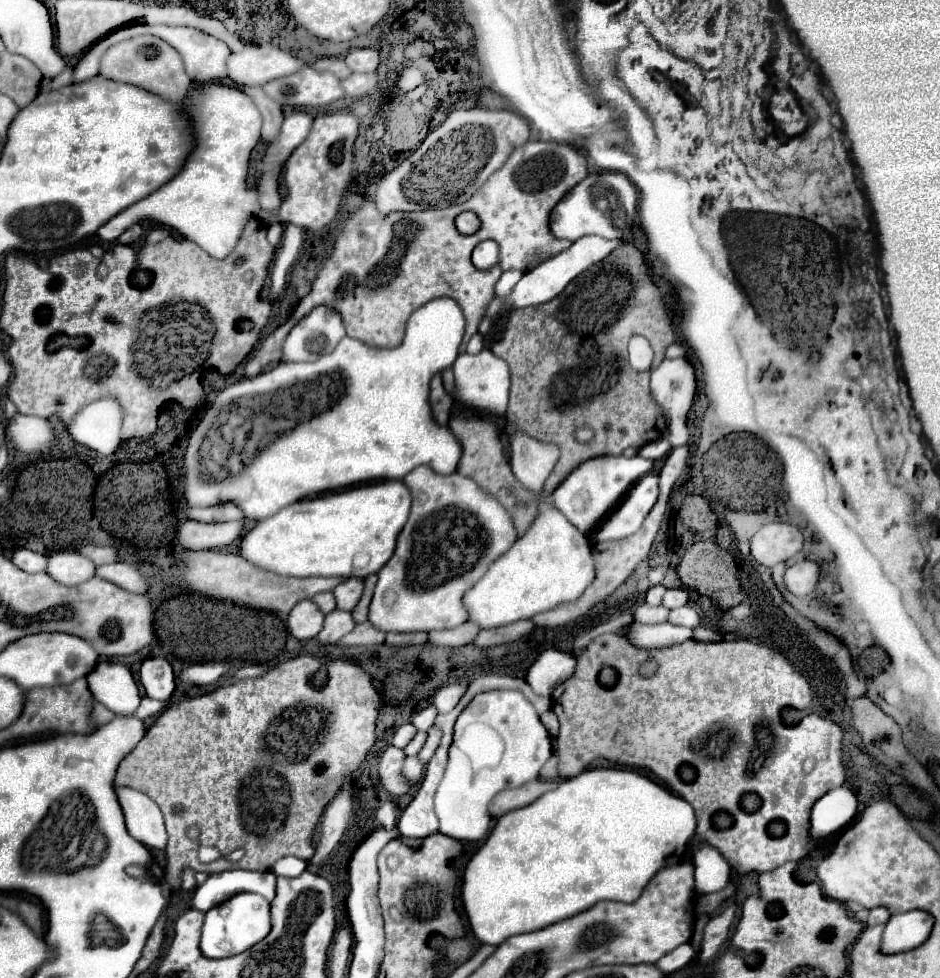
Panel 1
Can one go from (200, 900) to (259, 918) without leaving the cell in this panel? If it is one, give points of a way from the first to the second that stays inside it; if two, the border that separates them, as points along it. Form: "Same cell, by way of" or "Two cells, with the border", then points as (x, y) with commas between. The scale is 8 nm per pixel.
Two cells, with the border (206, 913), (211, 908), (242, 893), (260, 894), (264, 896), (264, 899), (270, 901)

